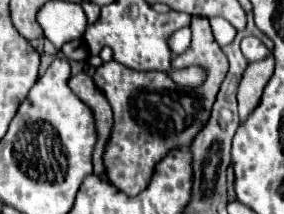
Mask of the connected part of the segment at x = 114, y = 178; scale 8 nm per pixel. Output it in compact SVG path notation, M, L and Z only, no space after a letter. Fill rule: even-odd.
M192 17L192 45L188 47L186 53L172 59L174 69L182 69L190 65L200 65L208 71L208 79L200 89L182 89L166 73L134 71L116 61L108 61L96 69L94 85L104 93L114 113L110 141L106 143L104 149L106 179L122 193L138 195L138 191L146 189L158 159L162 159L170 149L190 145L194 135L208 121L212 103L228 71L228 59L218 47L218 43L214 41L206 17ZM168 99L174 105L186 107L186 119L164 119L164 107L166 107L164 101L168 103Z

